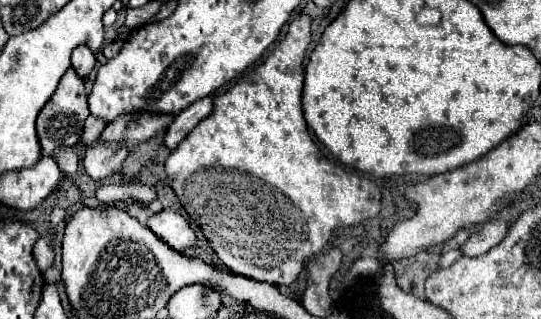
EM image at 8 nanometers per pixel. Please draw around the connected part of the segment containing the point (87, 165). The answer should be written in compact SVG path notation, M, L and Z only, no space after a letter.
M96 139L92 145L88 145L82 165L92 179L100 181L118 173L122 169L122 161L126 159L126 155L126 145L102 145L102 141Z

